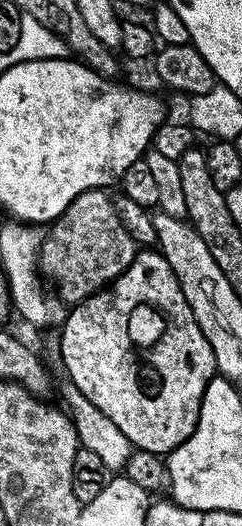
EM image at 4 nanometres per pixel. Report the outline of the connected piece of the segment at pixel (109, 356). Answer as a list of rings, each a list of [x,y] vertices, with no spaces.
[[[141,249],[134,256],[132,263],[107,288],[100,290],[97,294],[91,294],[84,302],[75,303],[69,309],[68,318],[59,334],[60,358],[64,361],[65,372],[68,373],[66,375],[67,381],[74,383],[78,392],[82,392],[82,396],[86,396],[86,400],[90,400],[90,404],[94,404],[94,408],[106,412],[106,416],[110,416],[110,420],[114,420],[114,424],[118,424],[118,428],[122,428],[122,436],[126,436],[126,440],[130,440],[135,449],[167,456],[173,450],[178,449],[194,432],[194,428],[198,424],[200,405],[204,399],[208,381],[217,377],[218,371],[214,352],[210,348],[206,336],[202,336],[202,328],[198,328],[198,320],[194,320],[194,312],[190,312],[190,304],[186,304],[186,296],[182,296],[178,276],[174,276],[174,268],[170,268],[170,264],[166,264],[166,260],[161,256],[159,249]]]

